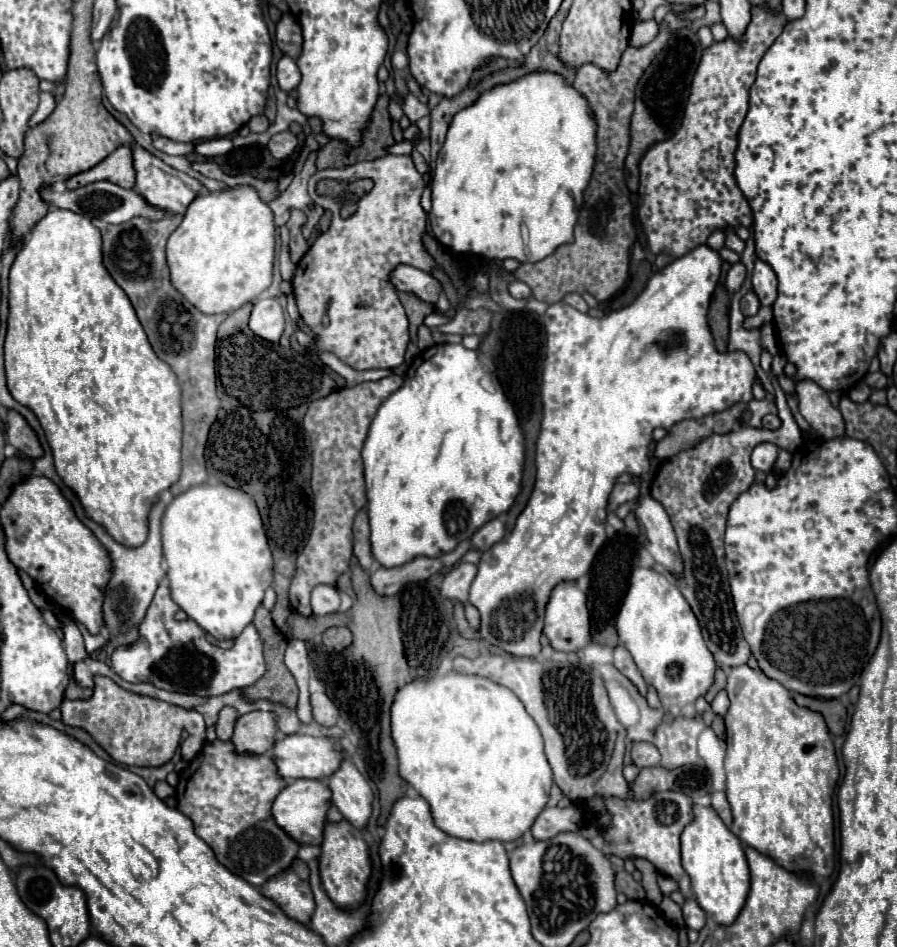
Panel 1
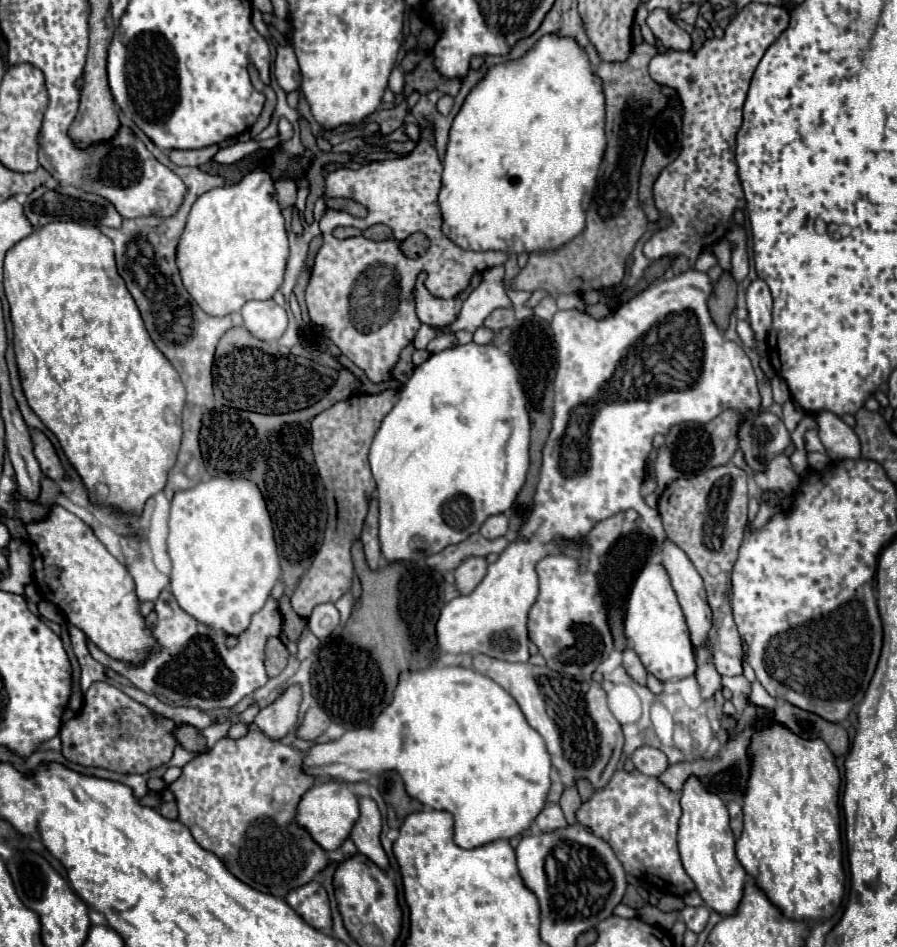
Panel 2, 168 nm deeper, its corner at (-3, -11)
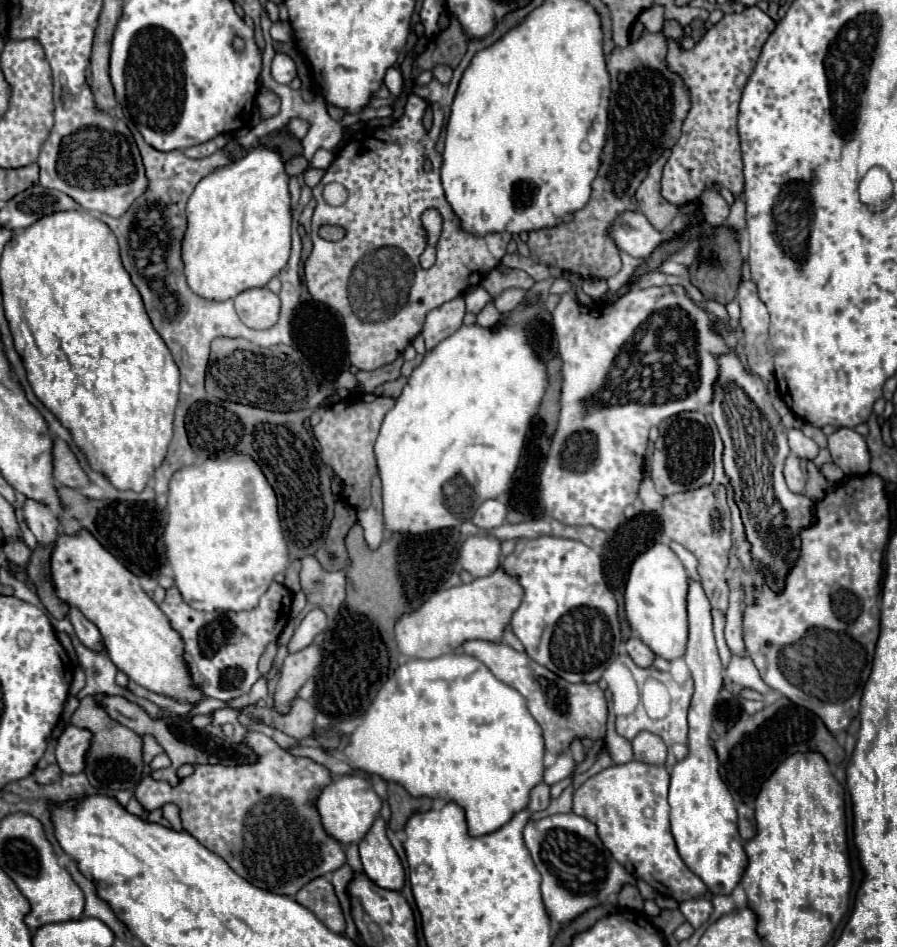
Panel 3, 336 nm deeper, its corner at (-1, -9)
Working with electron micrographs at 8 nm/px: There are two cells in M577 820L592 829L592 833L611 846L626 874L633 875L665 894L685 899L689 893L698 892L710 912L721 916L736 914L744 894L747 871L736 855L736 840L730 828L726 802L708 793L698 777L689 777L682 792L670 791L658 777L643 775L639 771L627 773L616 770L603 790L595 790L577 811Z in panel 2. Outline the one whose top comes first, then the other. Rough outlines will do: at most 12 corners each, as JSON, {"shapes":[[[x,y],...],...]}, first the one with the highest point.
{"shapes":[[[616,770],[577,811],[626,874],[695,892],[680,792]],[[680,792],[680,859],[710,912],[736,914],[747,871],[726,802]]]}

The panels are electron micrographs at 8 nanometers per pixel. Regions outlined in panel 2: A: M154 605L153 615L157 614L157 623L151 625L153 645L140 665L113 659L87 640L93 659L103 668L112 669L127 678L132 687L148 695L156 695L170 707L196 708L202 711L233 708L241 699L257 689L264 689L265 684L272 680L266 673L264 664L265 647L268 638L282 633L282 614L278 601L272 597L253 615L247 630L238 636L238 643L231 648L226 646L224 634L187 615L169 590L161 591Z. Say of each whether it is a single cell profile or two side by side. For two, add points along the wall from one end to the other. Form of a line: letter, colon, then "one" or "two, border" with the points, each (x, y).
A: one

